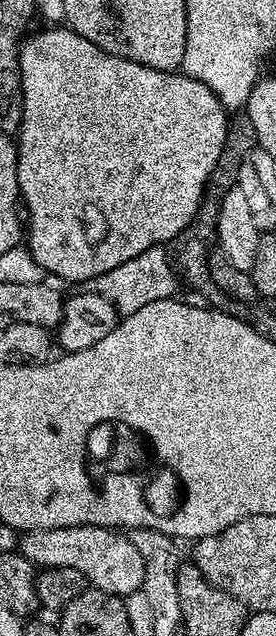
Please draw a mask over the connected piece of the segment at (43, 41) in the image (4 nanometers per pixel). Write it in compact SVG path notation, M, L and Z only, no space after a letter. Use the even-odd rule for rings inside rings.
M61 28L42 29L39 33L32 34L30 38L27 36L18 50L20 79L22 77L22 126L18 129L18 137L16 136L18 191L25 216L26 213L30 216L28 250L35 263L47 274L55 273L66 281L90 283L112 271L114 267L127 263L130 259L136 259L154 245L165 246L173 242L174 237L180 235L180 231L184 231L184 227L190 225L194 216L198 214L198 208L202 206L203 196L211 180L209 177L213 175L214 168L222 157L222 148L227 148L228 113L218 102L214 90L187 77L185 73L181 71L165 73L123 57L114 57L110 53L100 51L100 47L88 43L88 39L84 39L73 29Z

